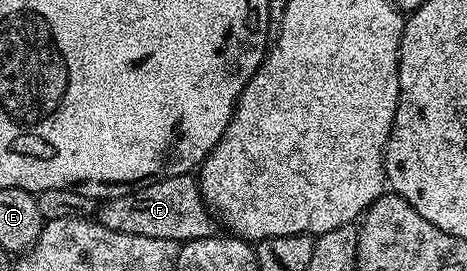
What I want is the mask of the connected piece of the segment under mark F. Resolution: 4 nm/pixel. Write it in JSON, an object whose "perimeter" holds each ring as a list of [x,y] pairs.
{"perimeter":[[[168,174],[138,191],[102,202],[95,219],[107,229],[115,229],[115,233],[173,239],[179,245],[188,239],[202,239],[215,231],[215,216],[201,196],[198,180],[192,174]]]}

